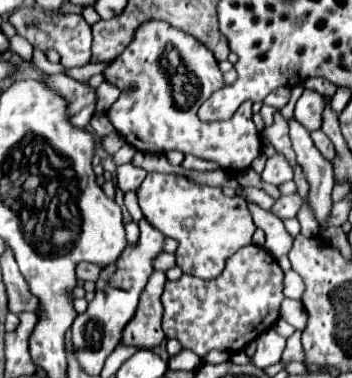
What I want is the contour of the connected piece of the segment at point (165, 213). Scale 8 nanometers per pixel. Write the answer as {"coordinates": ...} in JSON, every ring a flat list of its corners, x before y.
{"coordinates":[[148,173,138,189,138,199,144,217,166,237,178,241,178,267,200,279,216,279,224,271,226,259,252,243,252,233,256,231,248,203,242,197,226,197,220,187,198,185,184,175]]}

